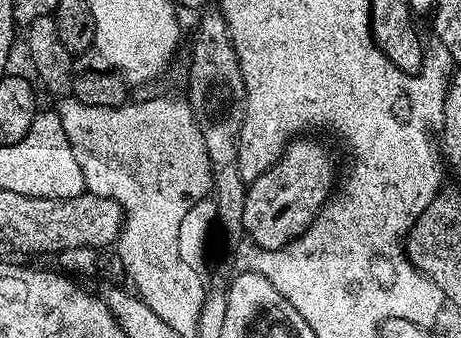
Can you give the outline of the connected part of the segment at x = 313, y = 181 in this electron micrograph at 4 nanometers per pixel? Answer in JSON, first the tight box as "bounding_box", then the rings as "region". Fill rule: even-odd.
{"bounding_box":[243,136,337,250],"region":[[[299,136],[288,142],[281,157],[247,187],[243,229],[260,250],[279,250],[305,233],[333,193],[337,174],[335,178],[331,154],[311,138]]]}

